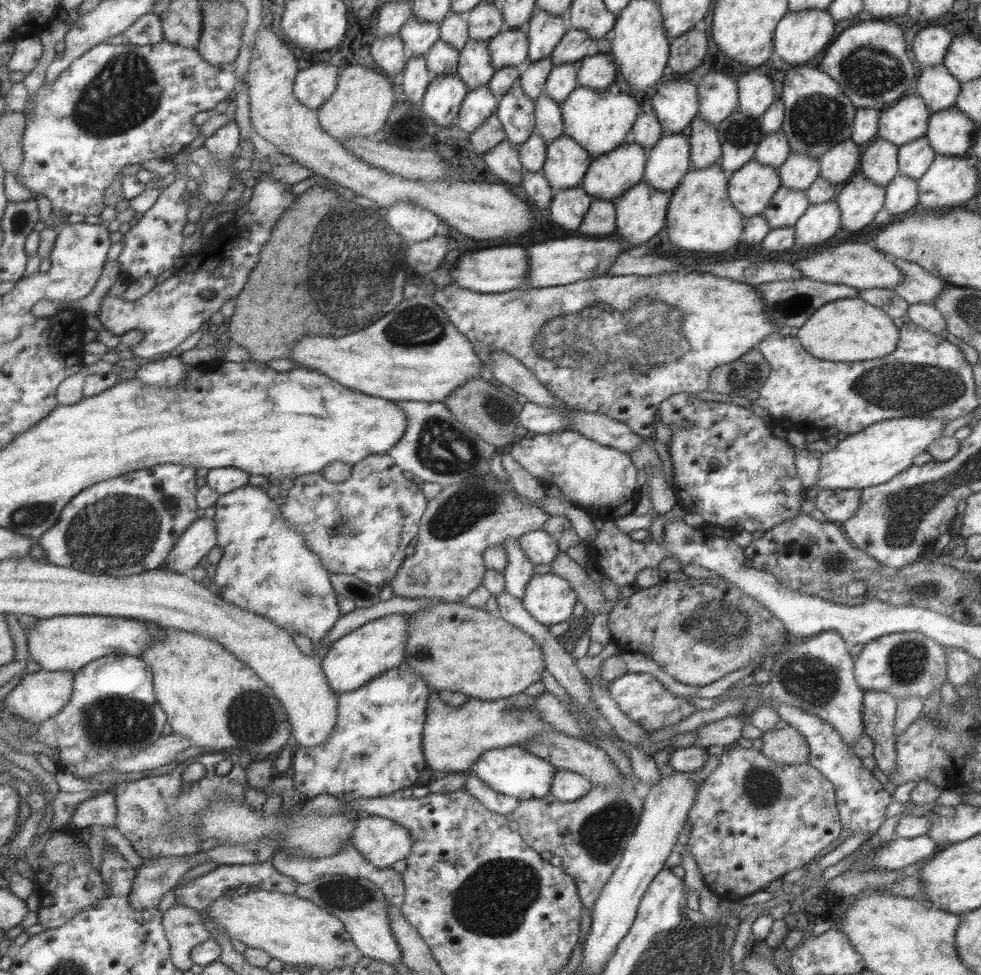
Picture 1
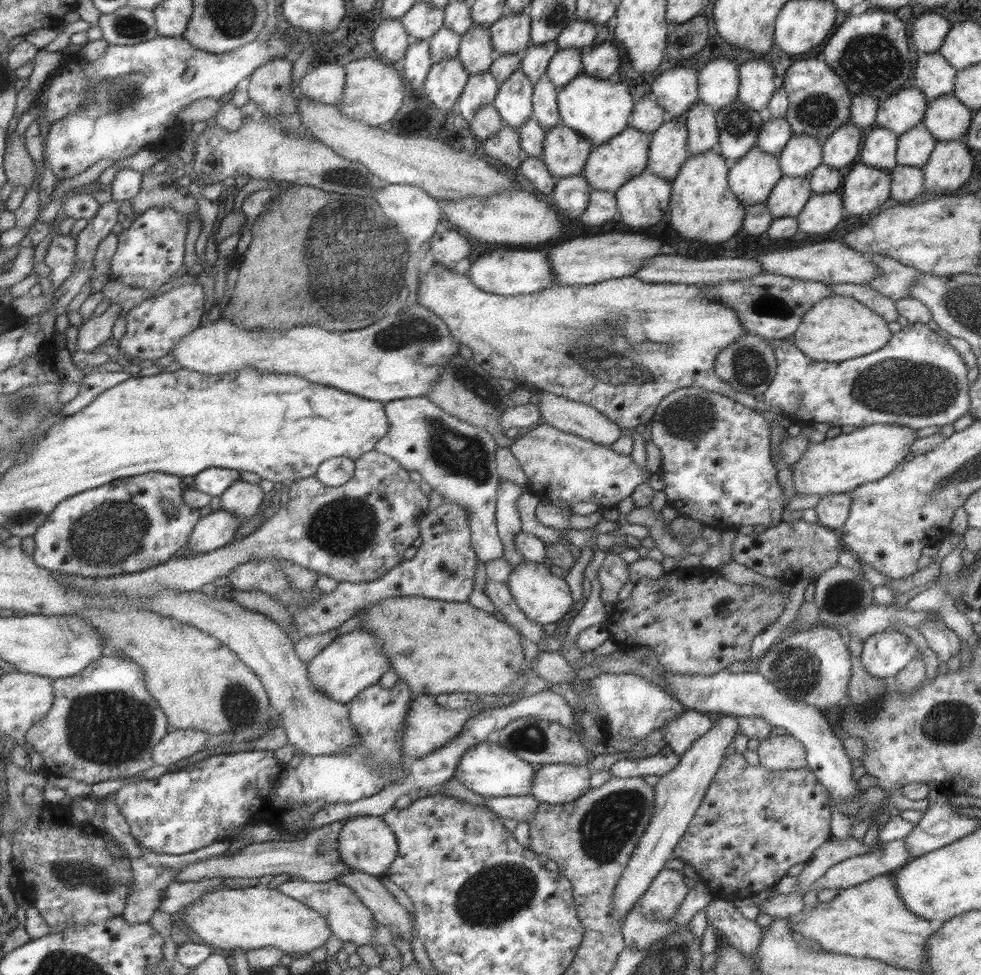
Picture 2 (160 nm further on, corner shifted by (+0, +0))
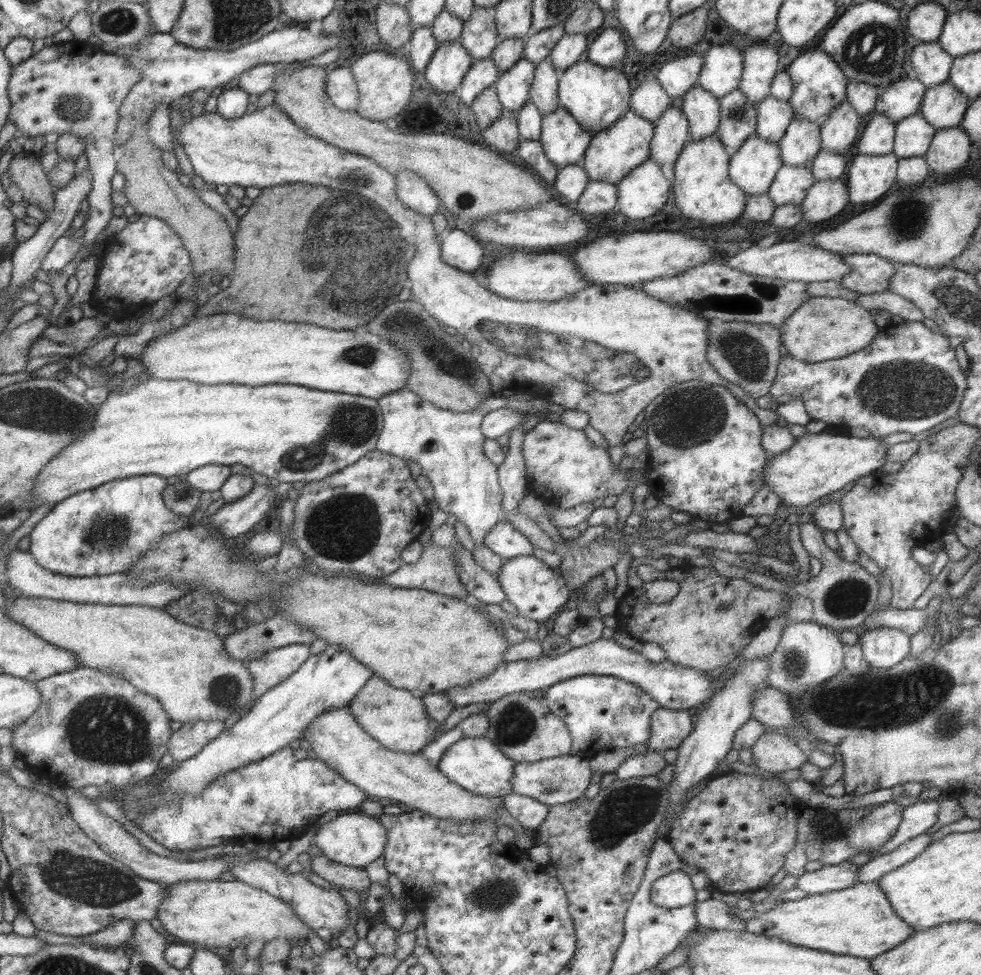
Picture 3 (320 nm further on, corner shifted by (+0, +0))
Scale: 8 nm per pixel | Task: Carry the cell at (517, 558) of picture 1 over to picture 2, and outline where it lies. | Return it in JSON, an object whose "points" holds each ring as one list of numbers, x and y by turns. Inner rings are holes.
{"points":[[500,479,496,492,496,531,502,542,503,557,507,559,510,567,525,561,513,548,513,536,520,530,520,516,517,512,517,499,524,492,520,484,507,479]]}

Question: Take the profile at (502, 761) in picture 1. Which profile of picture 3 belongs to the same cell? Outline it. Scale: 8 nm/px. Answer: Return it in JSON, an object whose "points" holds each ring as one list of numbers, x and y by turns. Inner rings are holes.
{"points":[[461,737,452,742,439,757,436,767,451,782,462,786,473,794,490,797,504,797,510,793,513,760,505,756,487,737]]}

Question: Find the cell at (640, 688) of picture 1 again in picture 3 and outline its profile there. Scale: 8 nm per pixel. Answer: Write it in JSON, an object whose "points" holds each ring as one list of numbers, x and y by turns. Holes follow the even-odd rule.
{"points":[[582,674,551,684,543,689,541,698,551,714,557,716,569,731,571,748,568,754,581,758,603,749,625,748,645,742,651,734,651,715,660,707,636,684,615,676,594,674]]}

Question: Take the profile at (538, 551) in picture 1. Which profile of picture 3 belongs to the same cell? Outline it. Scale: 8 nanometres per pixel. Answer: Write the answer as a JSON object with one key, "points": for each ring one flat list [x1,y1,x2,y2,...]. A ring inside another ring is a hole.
{"points":[[497,521,486,533,482,544,505,560,514,556,532,555,532,543,513,528,509,521]]}

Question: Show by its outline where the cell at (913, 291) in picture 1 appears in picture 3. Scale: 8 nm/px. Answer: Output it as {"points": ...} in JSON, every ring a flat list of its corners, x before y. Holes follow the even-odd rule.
{"points":[[873,254,841,255,841,261,848,271,837,281,843,288,857,293,885,290,895,266]]}

